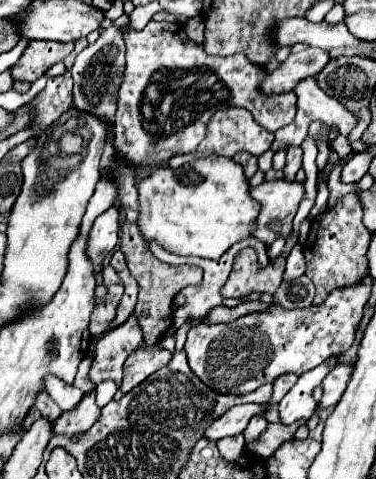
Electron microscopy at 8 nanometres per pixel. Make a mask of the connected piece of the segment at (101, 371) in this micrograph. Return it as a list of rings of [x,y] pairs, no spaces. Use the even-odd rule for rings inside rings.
[[[133,314],[129,316],[129,320],[105,332],[105,336],[101,336],[95,342],[93,346],[95,360],[87,378],[95,384],[103,380],[115,380],[119,384],[127,356],[131,356],[131,352],[135,352],[135,348],[139,348],[141,344],[143,344],[143,332]]]

